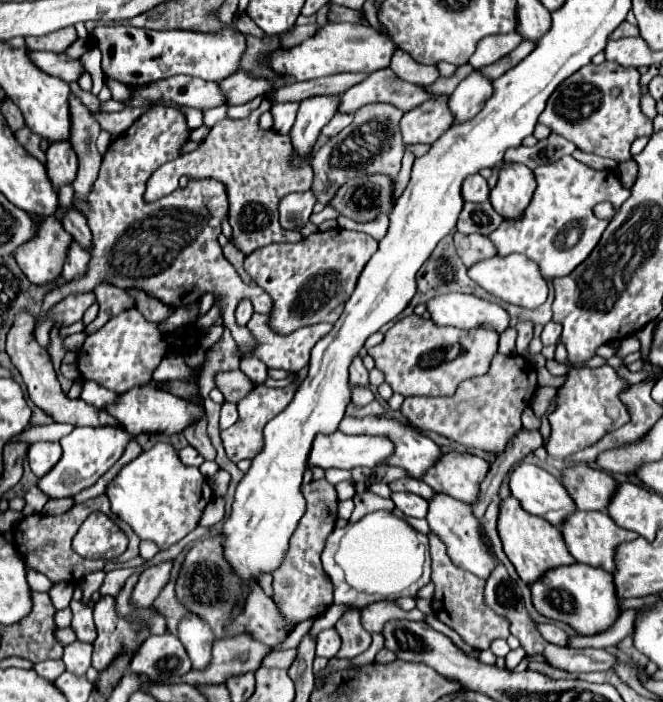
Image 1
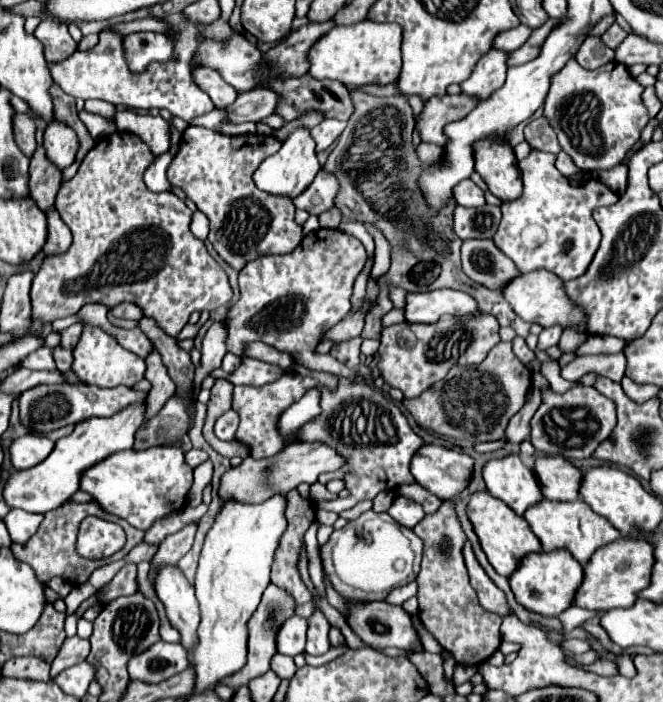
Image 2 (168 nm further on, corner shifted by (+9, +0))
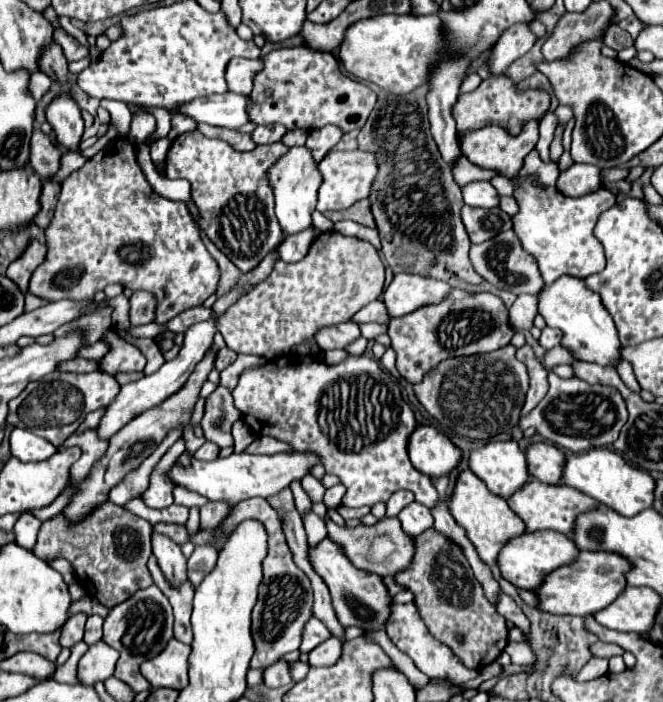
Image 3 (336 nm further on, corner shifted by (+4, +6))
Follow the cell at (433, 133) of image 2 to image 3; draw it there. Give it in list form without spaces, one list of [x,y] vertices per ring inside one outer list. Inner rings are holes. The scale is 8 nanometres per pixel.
[[[493,75],[485,79],[477,91],[465,93],[459,97],[453,107],[453,117],[457,121],[457,129],[481,129],[487,125],[499,125],[507,129],[511,135],[519,135],[527,121],[541,121],[551,105],[551,95],[543,89],[517,89],[517,85],[507,75]]]

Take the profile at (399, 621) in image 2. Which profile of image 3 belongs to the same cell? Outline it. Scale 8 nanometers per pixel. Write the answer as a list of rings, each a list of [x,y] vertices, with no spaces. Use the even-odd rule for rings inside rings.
[[[325,537],[315,547],[309,547],[309,559],[311,565],[315,567],[315,573],[319,573],[319,577],[327,583],[335,613],[345,627],[357,625],[363,627],[365,631],[385,629],[391,597],[379,575],[371,575],[369,571],[359,571],[357,567],[351,567],[351,561],[347,559],[347,555],[343,555],[343,549],[337,543],[333,543],[329,537]]]

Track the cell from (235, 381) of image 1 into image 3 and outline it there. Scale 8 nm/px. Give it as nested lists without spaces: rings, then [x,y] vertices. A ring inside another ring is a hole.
[[[217,387],[205,401],[205,413],[201,419],[205,439],[219,447],[231,447],[231,427],[237,419],[241,419],[241,415],[233,405],[231,391],[225,387]]]

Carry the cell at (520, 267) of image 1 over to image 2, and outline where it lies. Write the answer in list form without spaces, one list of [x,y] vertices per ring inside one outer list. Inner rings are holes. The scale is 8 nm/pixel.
[[[546,269],[520,273],[518,277],[514,277],[514,281],[510,281],[510,285],[504,285],[502,293],[504,293],[504,299],[508,301],[508,305],[518,313],[518,317],[528,321],[528,323],[538,323],[542,327],[550,327],[554,323],[560,323],[562,327],[574,327],[576,331],[584,333],[582,309],[578,309],[566,297],[566,293],[562,289],[562,281]]]

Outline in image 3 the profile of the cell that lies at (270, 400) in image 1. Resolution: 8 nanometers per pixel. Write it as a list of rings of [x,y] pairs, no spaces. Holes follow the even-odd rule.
[[[297,353],[281,355],[279,359],[267,361],[263,367],[249,367],[247,371],[243,371],[243,375],[239,377],[239,385],[233,389],[233,399],[235,399],[235,407],[241,411],[245,423],[253,429],[253,433],[271,435],[271,437],[275,437],[275,439],[279,439],[279,441],[285,441],[285,443],[293,445],[295,451],[315,451],[315,455],[319,455],[321,465],[325,467],[325,471],[331,473],[331,475],[337,475],[339,481],[347,487],[347,493],[345,493],[345,497],[343,497],[343,505],[345,505],[345,507],[365,507],[365,505],[367,505],[367,507],[373,507],[373,505],[379,503],[379,501],[387,503],[389,497],[391,497],[395,491],[399,491],[399,489],[413,491],[413,493],[415,493],[415,501],[421,503],[421,505],[425,505],[425,507],[429,507],[429,509],[433,509],[435,503],[439,503],[439,495],[437,495],[431,479],[429,479],[427,475],[419,473],[419,471],[411,465],[409,455],[407,455],[407,437],[411,435],[411,431],[413,431],[415,425],[417,425],[417,421],[415,421],[415,417],[413,417],[413,411],[411,411],[411,407],[403,401],[397,381],[395,381],[383,367],[379,367],[379,363],[377,363],[375,359],[369,359],[369,357],[363,357],[363,355],[349,355],[349,357],[345,357],[345,359],[343,359],[341,363],[337,363],[337,365],[327,365],[327,363],[321,361],[319,357],[311,357],[311,355],[297,355]],[[341,409],[371,409],[371,413],[369,413],[369,423],[365,423],[365,425],[361,425],[361,427],[355,427],[355,425],[349,423],[349,415],[343,413]]]

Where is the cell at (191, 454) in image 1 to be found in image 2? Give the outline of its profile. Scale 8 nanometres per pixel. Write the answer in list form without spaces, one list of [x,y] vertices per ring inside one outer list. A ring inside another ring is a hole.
[[[190,449],[186,455],[186,463],[194,469],[194,467],[198,467],[202,461],[206,461],[208,459],[208,455],[204,453],[204,451],[200,451],[200,449]]]

